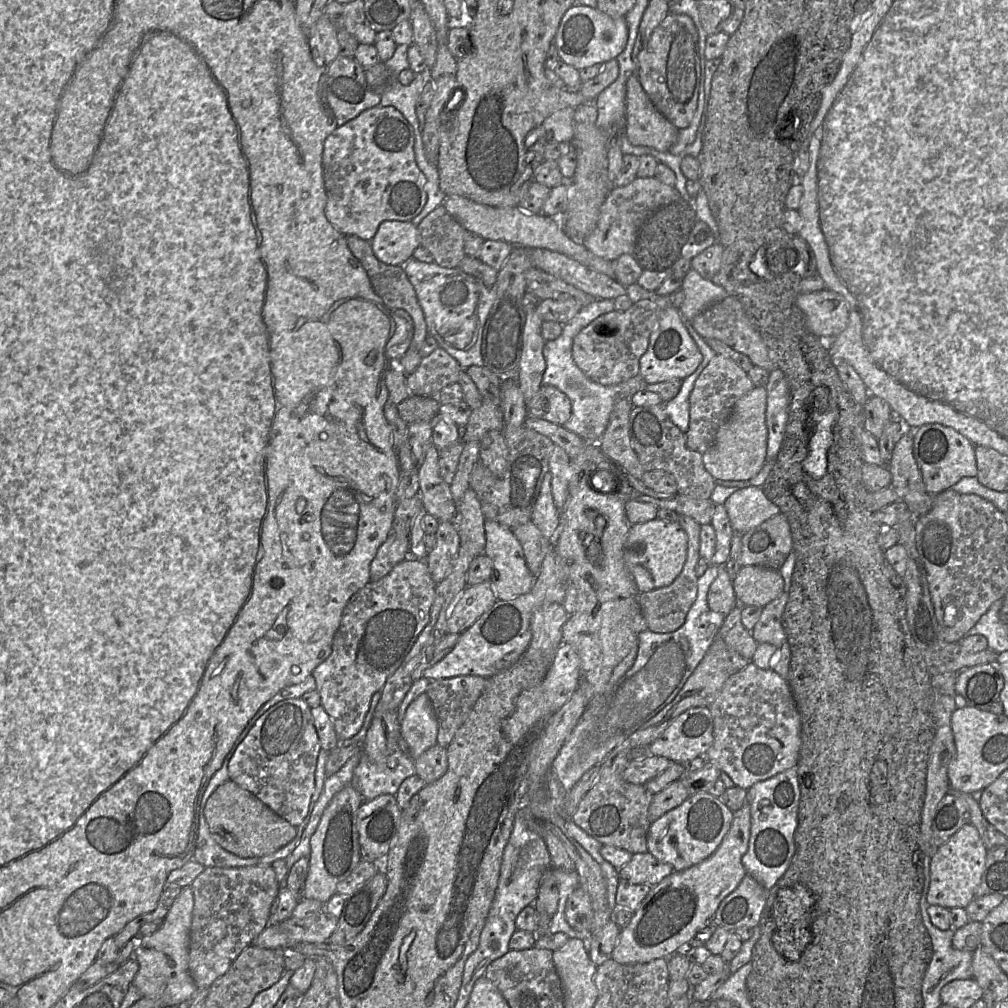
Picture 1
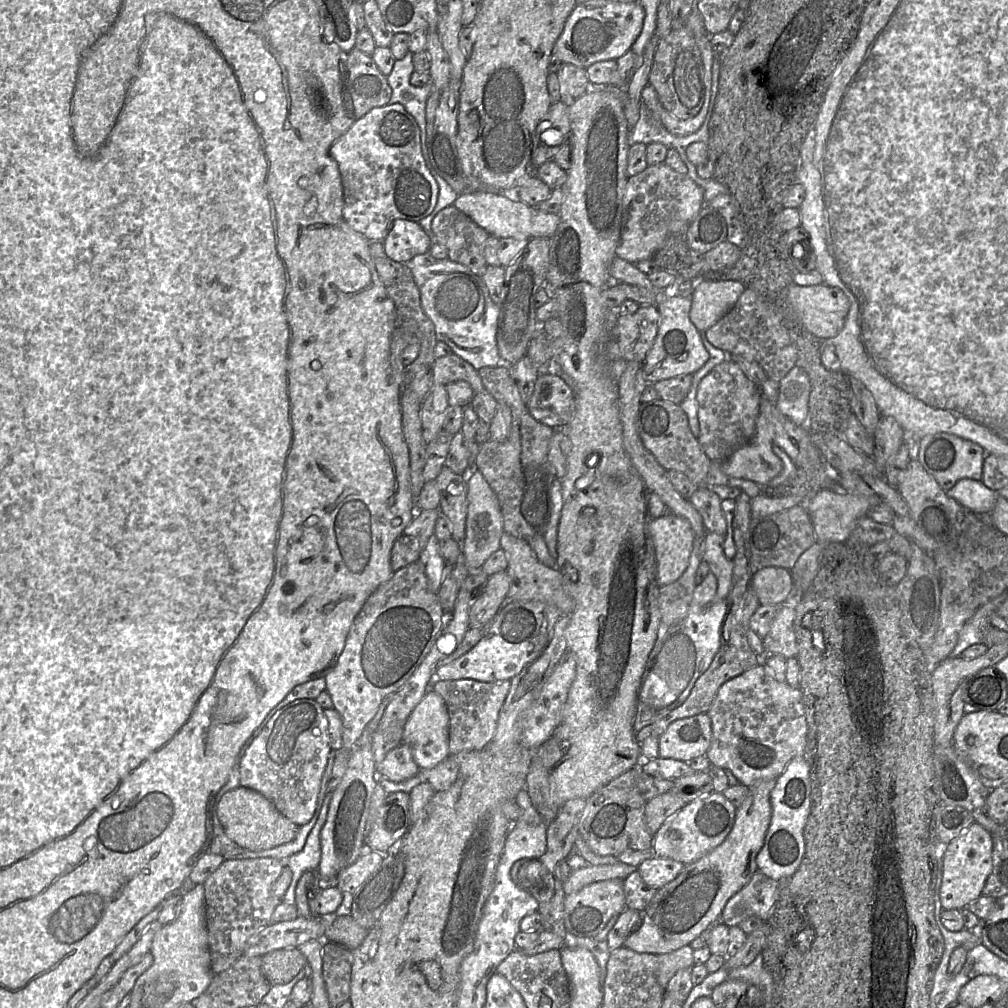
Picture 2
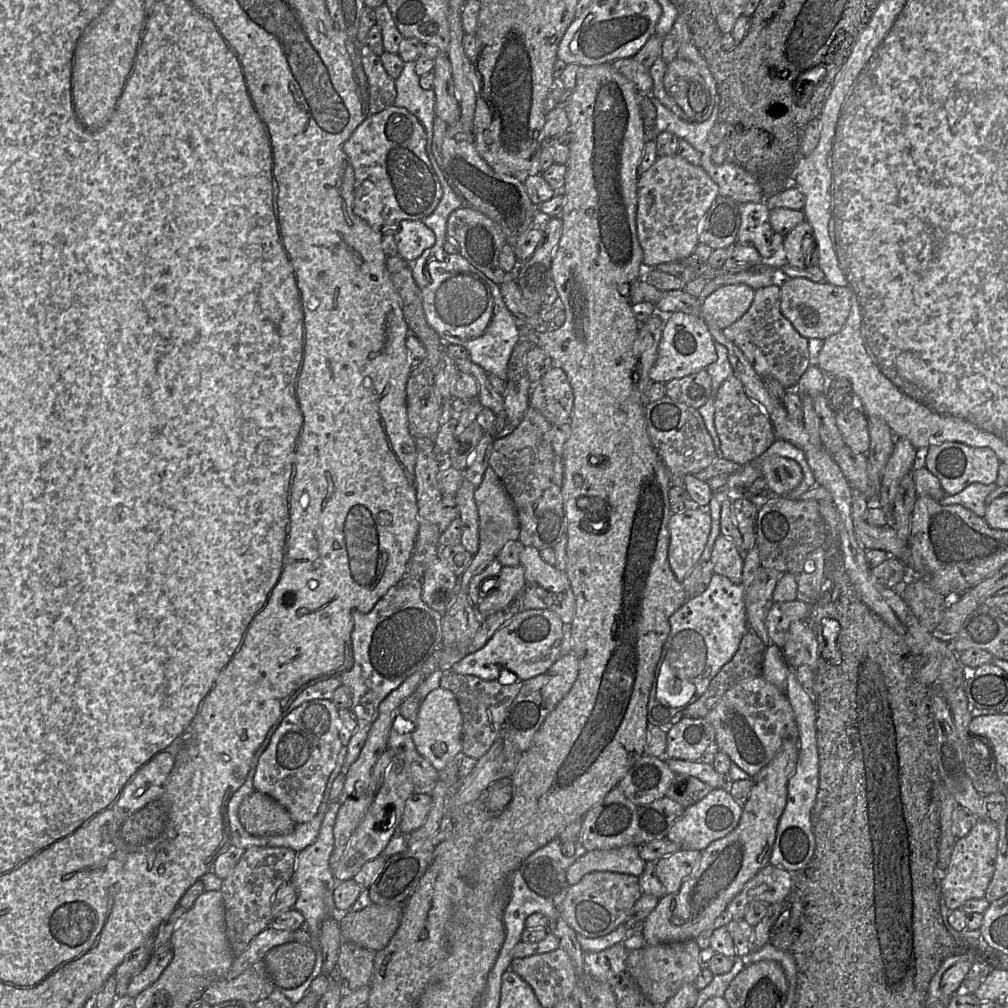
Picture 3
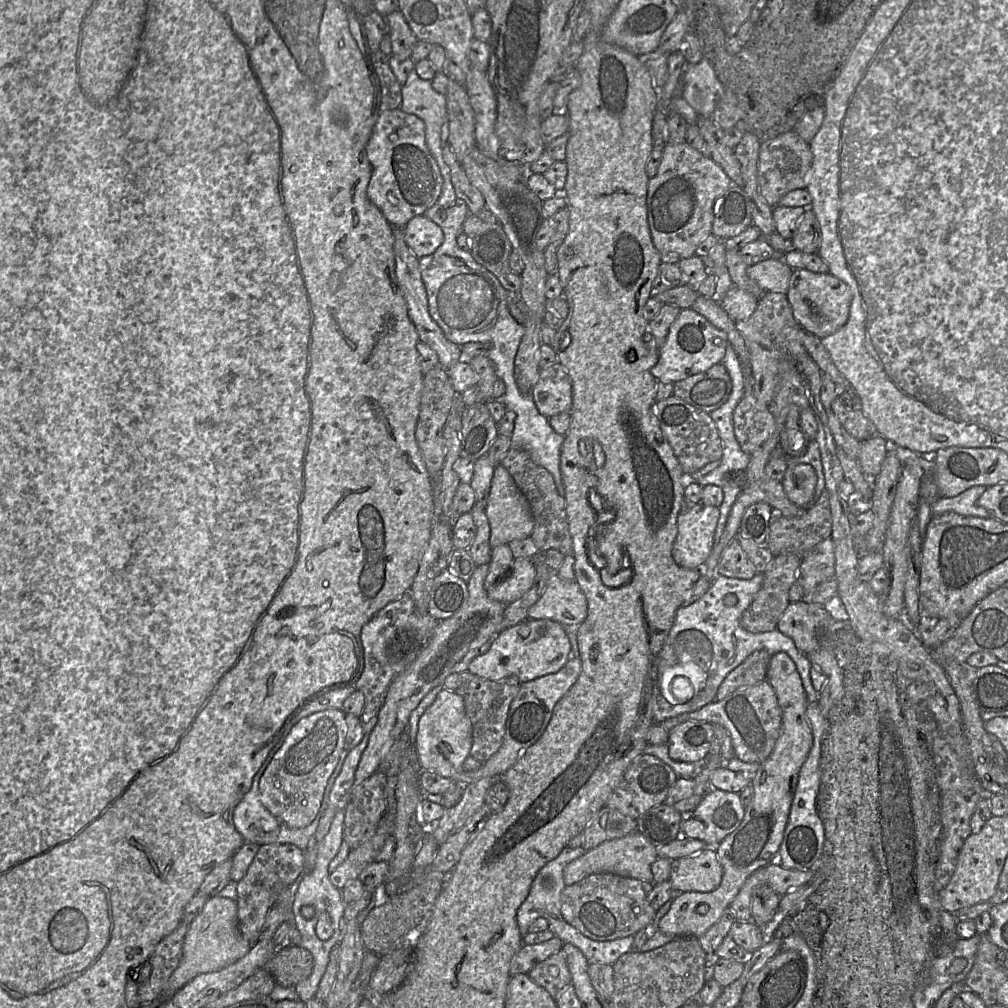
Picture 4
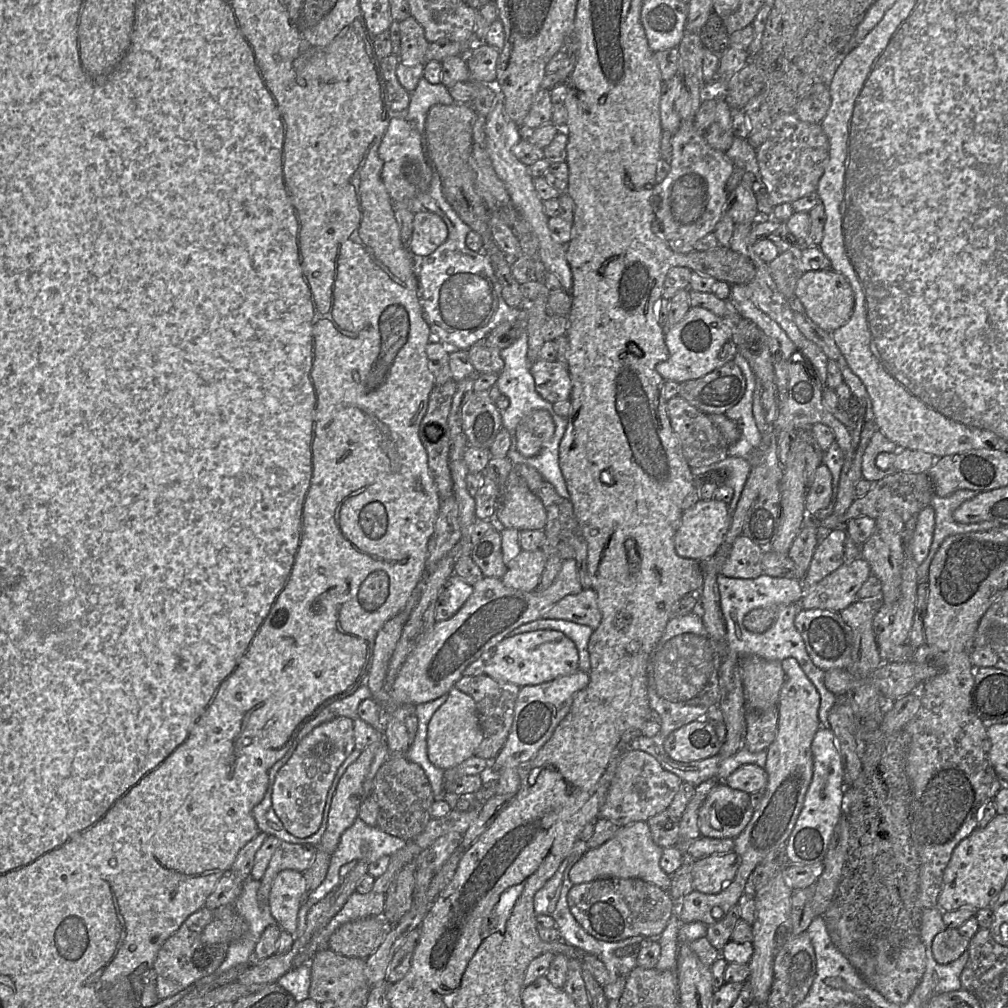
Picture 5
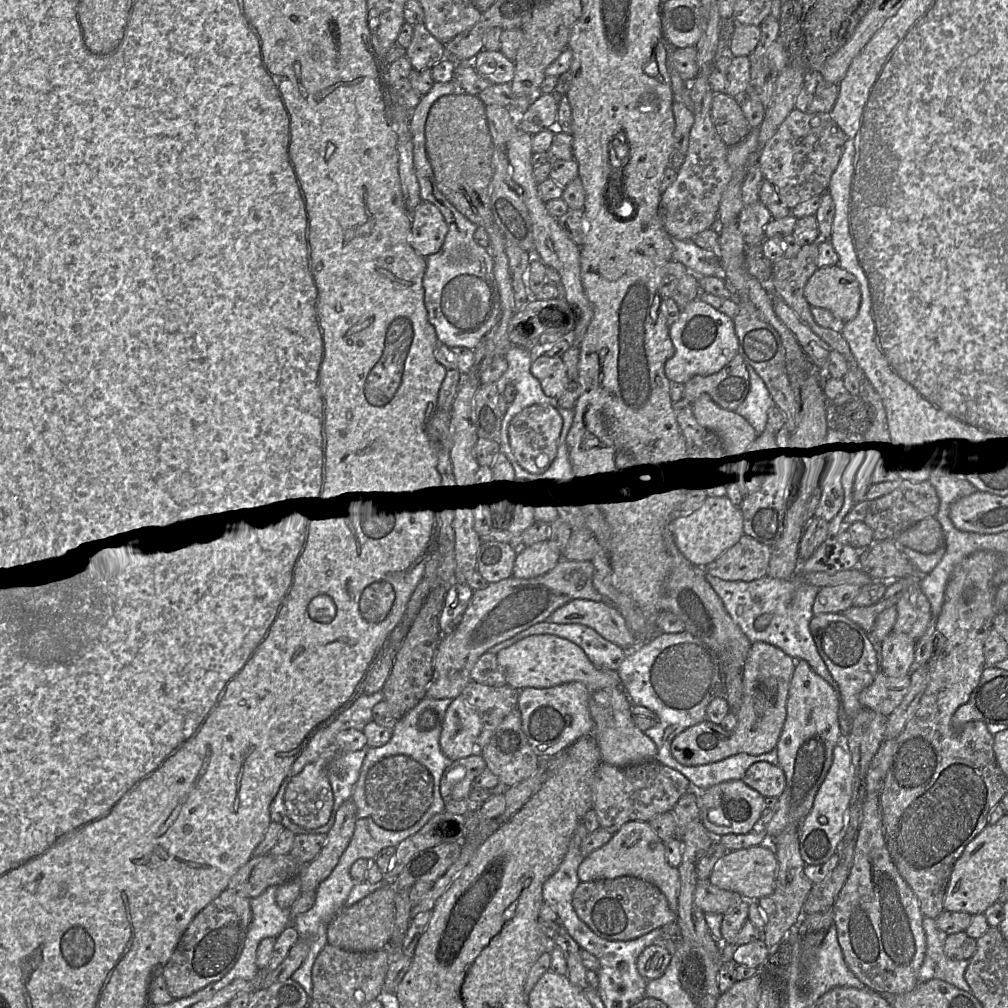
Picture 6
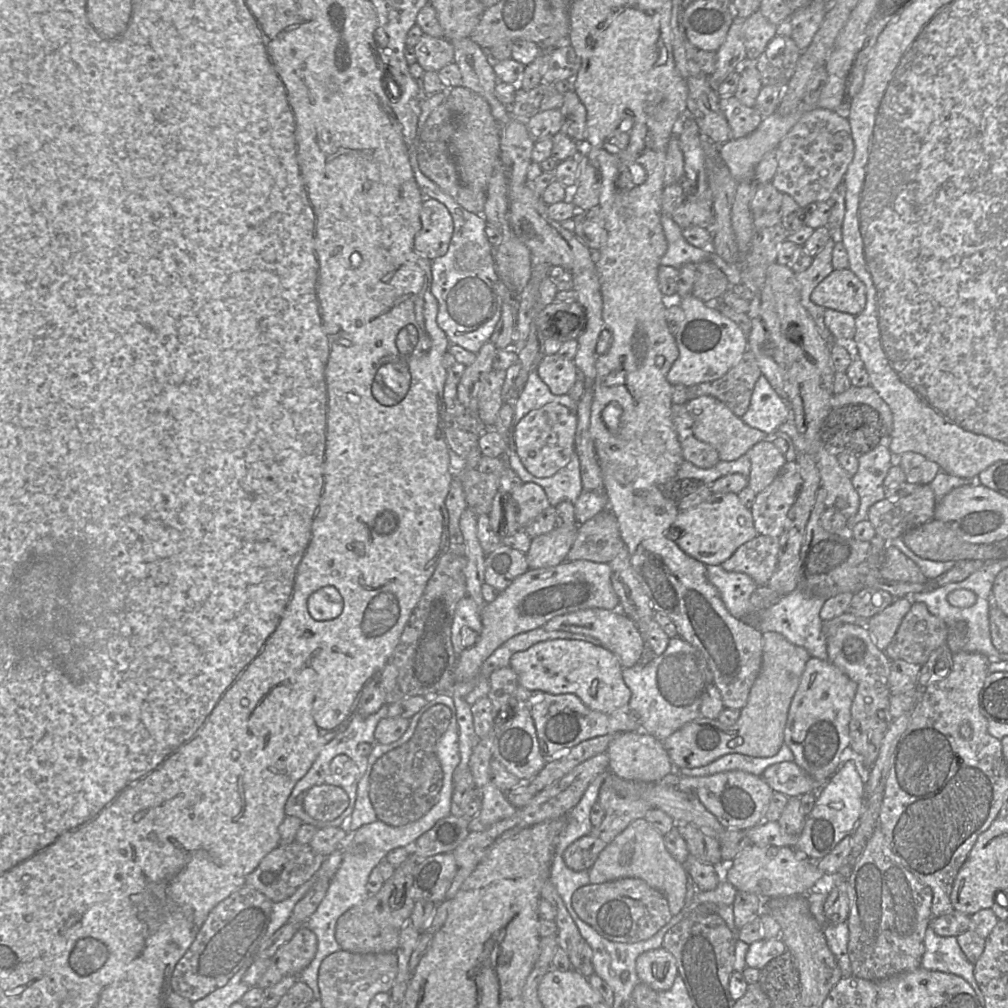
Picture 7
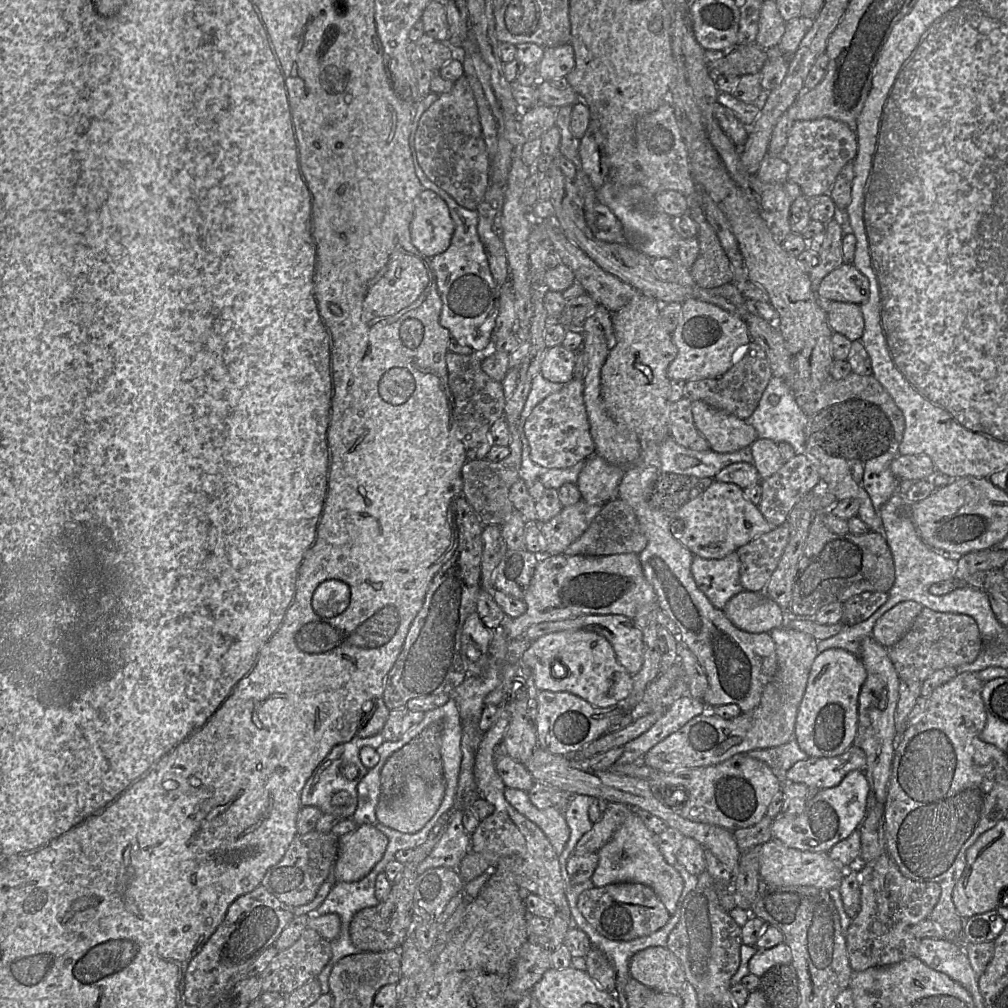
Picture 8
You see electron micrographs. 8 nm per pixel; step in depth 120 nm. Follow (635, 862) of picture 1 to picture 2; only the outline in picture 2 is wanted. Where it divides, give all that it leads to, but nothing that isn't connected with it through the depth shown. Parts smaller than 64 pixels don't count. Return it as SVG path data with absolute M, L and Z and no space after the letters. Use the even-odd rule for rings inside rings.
M654 856L644 860L636 867L636 870L647 885L659 889L674 880L684 866L685 864L682 862L670 858Z

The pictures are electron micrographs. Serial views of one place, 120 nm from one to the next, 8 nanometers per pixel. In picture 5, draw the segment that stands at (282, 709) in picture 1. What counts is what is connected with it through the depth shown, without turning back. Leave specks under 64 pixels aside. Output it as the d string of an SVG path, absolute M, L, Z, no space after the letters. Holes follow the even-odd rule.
M348 717L322 723L299 740L272 784L273 809L289 833L303 838L318 831L335 774L354 749L353 720Z

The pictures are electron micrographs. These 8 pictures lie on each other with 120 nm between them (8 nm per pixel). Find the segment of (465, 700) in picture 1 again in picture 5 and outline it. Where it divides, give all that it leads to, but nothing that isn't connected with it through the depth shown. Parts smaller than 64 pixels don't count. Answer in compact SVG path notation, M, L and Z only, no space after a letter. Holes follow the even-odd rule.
M463 675L455 684L460 691L470 695L475 702L479 724L483 738L475 755L492 761L505 744L512 726L514 706L520 687L509 683L500 682L486 675Z

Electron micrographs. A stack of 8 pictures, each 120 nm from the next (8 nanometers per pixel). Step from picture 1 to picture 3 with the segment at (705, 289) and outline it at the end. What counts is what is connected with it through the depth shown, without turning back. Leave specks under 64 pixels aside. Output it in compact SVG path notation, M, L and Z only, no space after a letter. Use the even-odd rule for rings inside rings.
M746 284L720 286L701 301L699 316L707 327L724 329L746 313L754 294L755 290Z

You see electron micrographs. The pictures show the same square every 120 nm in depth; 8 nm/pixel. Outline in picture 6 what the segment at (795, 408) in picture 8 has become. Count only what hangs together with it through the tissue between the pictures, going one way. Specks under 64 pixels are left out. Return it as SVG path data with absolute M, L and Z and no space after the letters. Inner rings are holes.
M746 363L749 373L750 388L745 400L735 412L742 416L760 434L767 424L767 412L775 406L762 378Z

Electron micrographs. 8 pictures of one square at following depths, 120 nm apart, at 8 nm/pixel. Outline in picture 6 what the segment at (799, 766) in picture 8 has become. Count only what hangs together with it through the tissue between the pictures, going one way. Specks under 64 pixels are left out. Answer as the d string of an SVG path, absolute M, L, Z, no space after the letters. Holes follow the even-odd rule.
M766 761L753 763L742 780L764 797L778 797L785 788L785 774L782 768Z

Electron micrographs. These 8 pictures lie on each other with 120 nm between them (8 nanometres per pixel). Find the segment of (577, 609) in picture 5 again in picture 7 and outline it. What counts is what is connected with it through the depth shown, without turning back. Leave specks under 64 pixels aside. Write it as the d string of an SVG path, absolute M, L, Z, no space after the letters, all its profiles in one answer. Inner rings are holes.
M590 608L556 616L543 626L547 631L566 631L596 638L601 646L614 653L623 668L632 667L642 661L644 641L635 622L620 610Z

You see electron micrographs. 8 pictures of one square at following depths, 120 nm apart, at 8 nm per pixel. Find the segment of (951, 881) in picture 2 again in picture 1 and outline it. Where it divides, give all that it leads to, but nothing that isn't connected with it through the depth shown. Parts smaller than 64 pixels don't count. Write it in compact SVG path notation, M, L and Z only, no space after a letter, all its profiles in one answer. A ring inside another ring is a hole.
M970 823L962 826L946 843L939 846L930 861L930 883L926 897L929 905L967 907L981 881L987 852L977 829Z

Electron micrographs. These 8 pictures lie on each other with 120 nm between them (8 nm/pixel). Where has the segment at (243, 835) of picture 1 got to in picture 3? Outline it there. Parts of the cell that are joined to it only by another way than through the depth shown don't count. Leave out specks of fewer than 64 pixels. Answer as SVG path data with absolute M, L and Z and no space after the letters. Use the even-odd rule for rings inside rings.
M256 790L243 800L238 816L244 829L254 836L286 835L296 826L284 807Z

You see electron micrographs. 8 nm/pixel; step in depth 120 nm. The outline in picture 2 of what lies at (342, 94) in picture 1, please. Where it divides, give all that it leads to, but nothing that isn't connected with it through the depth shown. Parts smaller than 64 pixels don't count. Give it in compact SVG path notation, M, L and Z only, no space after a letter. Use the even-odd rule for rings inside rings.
M355 47L347 53L344 95L352 101L350 114L354 120L375 107L387 105L392 89L371 56Z

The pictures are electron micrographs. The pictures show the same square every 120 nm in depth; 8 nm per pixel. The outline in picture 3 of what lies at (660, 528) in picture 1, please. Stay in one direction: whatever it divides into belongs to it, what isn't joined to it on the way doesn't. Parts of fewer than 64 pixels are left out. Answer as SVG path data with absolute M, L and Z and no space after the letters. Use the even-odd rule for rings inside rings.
M700 507L673 513L669 520L668 560L680 582L699 562L711 530L711 516Z

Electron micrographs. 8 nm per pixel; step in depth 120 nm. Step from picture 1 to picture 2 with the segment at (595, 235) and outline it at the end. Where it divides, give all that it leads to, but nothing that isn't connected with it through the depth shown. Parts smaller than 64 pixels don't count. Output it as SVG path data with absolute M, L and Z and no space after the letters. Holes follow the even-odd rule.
M664 162L647 166L627 180L624 195L624 224L616 257L633 264L652 259L664 239L673 232L687 230L705 205L704 191L687 174L676 172Z

